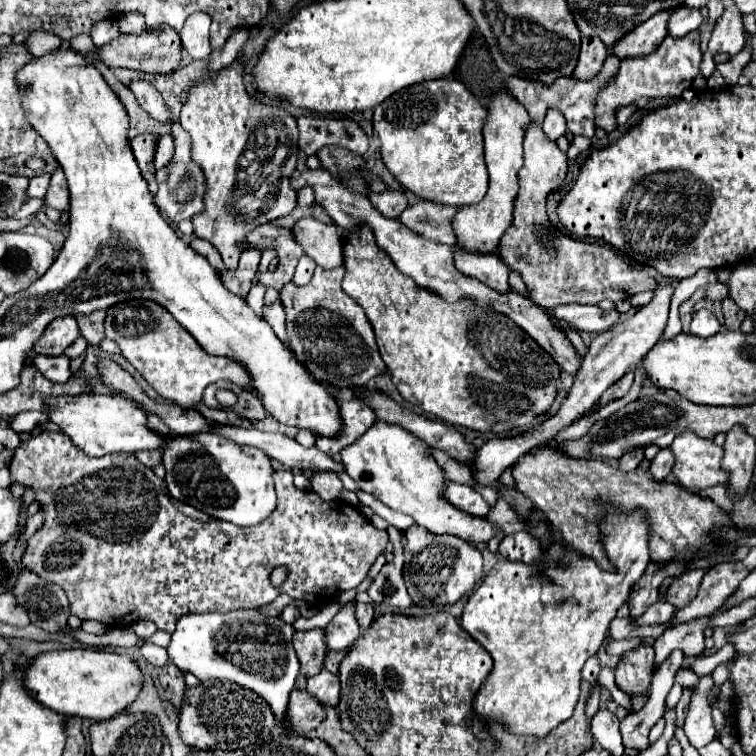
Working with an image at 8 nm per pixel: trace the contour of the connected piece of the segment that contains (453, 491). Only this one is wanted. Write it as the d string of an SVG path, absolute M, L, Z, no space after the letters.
M450 482L446 486L446 500L450 500L450 504L454 504L456 508L462 508L464 512L470 512L474 516L482 516L486 518L490 512L490 504L470 486L458 484L458 482Z

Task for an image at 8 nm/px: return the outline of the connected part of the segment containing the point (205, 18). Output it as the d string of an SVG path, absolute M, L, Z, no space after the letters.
M196 12L192 14L184 28L180 30L180 40L182 40L182 46L184 50L196 60L204 60L210 56L212 48L210 48L210 40L208 40L208 30L210 30L210 16L208 14L202 14L202 12Z

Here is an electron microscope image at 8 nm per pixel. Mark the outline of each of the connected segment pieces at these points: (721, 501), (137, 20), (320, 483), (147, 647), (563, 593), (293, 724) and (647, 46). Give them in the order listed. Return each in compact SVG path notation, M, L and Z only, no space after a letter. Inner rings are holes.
M724 485L713 486L699 491L700 496L703 498L712 499L718 506L720 506L728 516L734 514L734 508L732 508L732 500L726 491Z
M124 14L118 18L118 28L122 34L142 34L144 32L144 16L142 14Z
M316 472L312 478L312 490L322 500L334 500L342 492L342 482L334 472Z
M146 642L142 648L140 648L140 654L154 666L164 666L168 662L168 652L166 648L160 648L152 642Z
M606 506L606 520L602 524L602 542L604 542L604 548L606 548L606 554L610 558L610 562L616 566L616 572L604 572L596 566L594 560L590 558L584 558L572 550L564 550L564 548L558 548L558 544L554 544L554 548L550 548L544 556L544 570L540 572L540 566L532 568L532 566L526 566L522 562L510 562L510 560L500 560L496 562L496 566L488 572L488 576L484 578L482 586L470 596L470 600L466 602L464 606L464 612L462 612L462 620L460 620L460 626L492 656L494 660L494 668L490 672L490 676L486 678L486 682L482 684L478 696L474 698L474 714L478 718L482 718L482 722L486 724L500 724L504 726L504 730L508 730L510 734L516 734L516 736L534 736L534 738L546 738L558 724L562 724L564 720L568 720L572 714L574 714L574 708L578 704L578 696L580 696L580 672L582 672L582 666L584 662L594 656L606 634L608 634L608 626L610 622L616 618L616 610L624 604L624 600L628 600L628 594L632 592L632 586L640 580L640 576L644 574L648 562L650 562L650 556L648 556L648 520L646 520L646 514L642 510L636 510L632 514L616 514L614 508Z
M294 688L290 694L288 704L288 716L286 724L290 724L290 730L300 736L310 736L318 728L318 724L324 720L324 706L310 696L306 690Z
M676 8L654 14L650 20L634 28L634 32L630 32L630 36L626 36L626 40L622 40L618 48L612 48L612 52L620 58L654 52L662 44L662 40L668 36L668 20L670 20L672 10Z

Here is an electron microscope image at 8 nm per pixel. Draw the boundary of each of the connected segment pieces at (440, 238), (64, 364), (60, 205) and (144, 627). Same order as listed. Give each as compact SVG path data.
M420 200L412 206L408 206L402 214L400 214L400 222L412 230L414 234L438 242L438 244L448 244L452 248L456 248L456 236L452 232L452 216L454 216L454 208L452 206L444 206L444 204L436 204L436 202L428 202L428 200Z
M66 354L48 358L48 356L34 356L34 366L52 382L68 382L72 376L70 372L70 358Z
M58 168L54 174L52 174L52 182L50 182L50 188L48 188L48 194L46 194L46 206L48 208L56 208L56 210L68 210L70 206L70 192L68 192L68 184L66 184L66 176L64 172Z
M150 620L136 622L132 628L134 628L134 632L136 632L138 636L142 636L142 638L150 638L150 636L156 632L156 626L154 626Z

